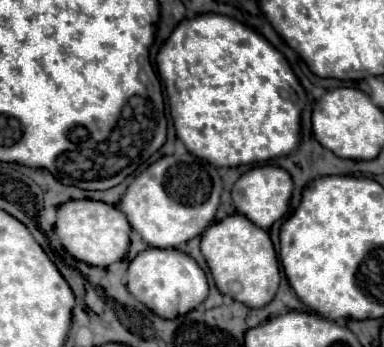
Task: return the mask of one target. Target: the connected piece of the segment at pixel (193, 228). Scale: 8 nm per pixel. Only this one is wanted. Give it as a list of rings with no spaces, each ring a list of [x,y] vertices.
[[[187,152],[183,156],[161,156],[153,162],[129,184],[117,206],[149,246],[179,248],[215,220],[221,190],[223,182],[217,168]]]

